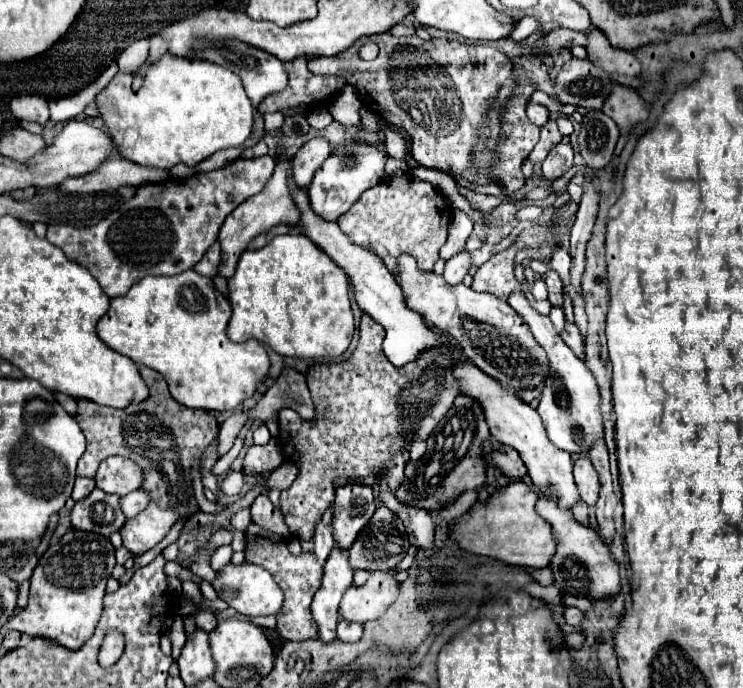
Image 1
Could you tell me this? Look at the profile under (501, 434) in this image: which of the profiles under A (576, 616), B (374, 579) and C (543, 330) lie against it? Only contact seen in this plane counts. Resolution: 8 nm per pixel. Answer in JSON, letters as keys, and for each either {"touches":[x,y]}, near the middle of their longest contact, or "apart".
{"A":"apart","B":"apart","C":{"touches":[547,434]}}

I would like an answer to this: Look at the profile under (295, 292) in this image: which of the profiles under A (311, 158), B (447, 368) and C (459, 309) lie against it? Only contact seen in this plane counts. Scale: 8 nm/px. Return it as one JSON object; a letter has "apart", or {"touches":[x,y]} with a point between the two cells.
{"A":"apart","B":{"touches":[320,360]},"C":"apart"}

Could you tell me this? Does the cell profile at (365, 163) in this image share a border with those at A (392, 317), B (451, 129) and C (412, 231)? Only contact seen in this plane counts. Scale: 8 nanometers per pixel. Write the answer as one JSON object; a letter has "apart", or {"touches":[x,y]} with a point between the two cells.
{"A":{"touches":[314,211]},"B":"apart","C":{"touches":[358,198]}}

